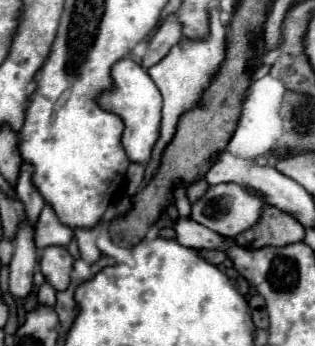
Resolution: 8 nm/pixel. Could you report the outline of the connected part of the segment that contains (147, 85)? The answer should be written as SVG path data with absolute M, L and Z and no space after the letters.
M123 58L113 66L113 82L115 88L105 92L99 98L99 104L105 110L115 112L117 116L123 118L125 122L125 132L123 132L123 146L131 162L137 164L147 164L153 152L153 146L157 142L159 126L161 126L161 92L157 90L155 82L149 78L147 70L143 70L137 62L131 58Z

